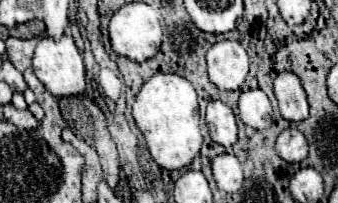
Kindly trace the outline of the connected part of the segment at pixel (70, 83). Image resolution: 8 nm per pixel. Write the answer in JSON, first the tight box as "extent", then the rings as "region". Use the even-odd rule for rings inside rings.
{"extent":[33,35,85,97],"region":[[[63,35],[61,41],[43,37],[33,55],[33,71],[55,97],[79,95],[85,91],[83,55],[75,47],[71,35]]]}

